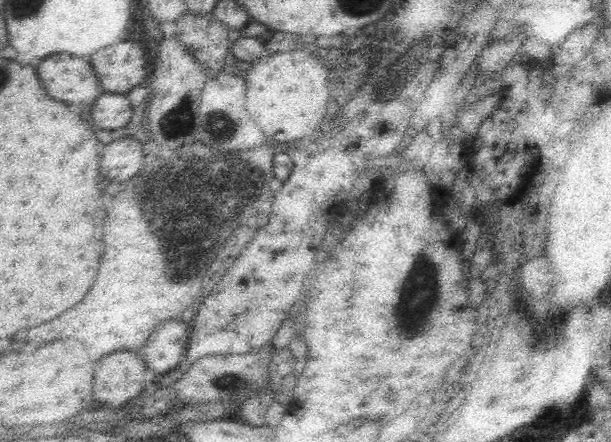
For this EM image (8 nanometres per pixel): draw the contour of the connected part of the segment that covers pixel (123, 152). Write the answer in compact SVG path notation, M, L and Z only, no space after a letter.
M105 137L104 141L107 141L107 145L99 159L99 169L103 177L125 181L143 167L143 151L139 141L135 139L112 141L109 137Z

